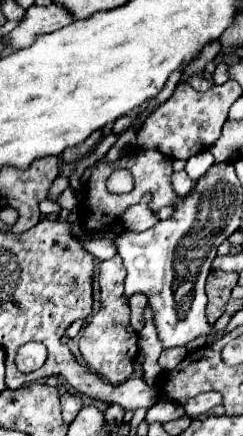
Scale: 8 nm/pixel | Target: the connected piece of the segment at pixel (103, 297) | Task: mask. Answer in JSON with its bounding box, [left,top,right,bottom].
[80,255,138,383]

